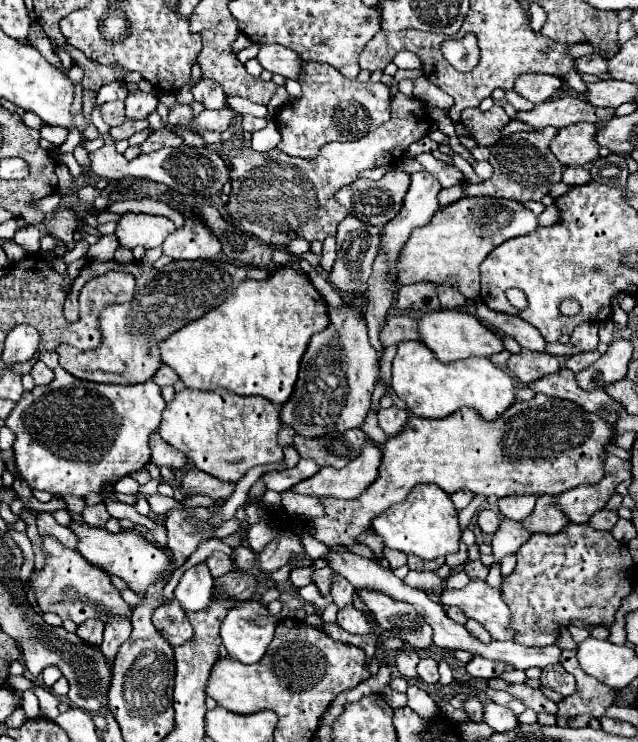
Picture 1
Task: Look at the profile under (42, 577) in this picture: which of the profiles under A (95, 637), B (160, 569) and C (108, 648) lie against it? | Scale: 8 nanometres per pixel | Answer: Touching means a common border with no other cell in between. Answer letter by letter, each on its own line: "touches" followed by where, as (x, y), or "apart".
A: touches (92, 618)
B: touches (90, 561)
C: touches (117, 616)

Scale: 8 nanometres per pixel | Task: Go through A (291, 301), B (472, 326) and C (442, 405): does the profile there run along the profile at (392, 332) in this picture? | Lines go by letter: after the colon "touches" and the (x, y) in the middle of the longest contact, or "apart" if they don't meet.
A: apart
B: touches (416, 330)
C: touches (408, 340)

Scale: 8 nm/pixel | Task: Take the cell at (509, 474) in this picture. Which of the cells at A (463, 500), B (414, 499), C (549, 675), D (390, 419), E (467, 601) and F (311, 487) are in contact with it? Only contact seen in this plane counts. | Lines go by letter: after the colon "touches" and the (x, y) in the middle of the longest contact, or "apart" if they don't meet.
A: touches (465, 489)
B: touches (407, 494)
C: apart
D: touches (401, 428)
E: apart
F: touches (362, 491)

